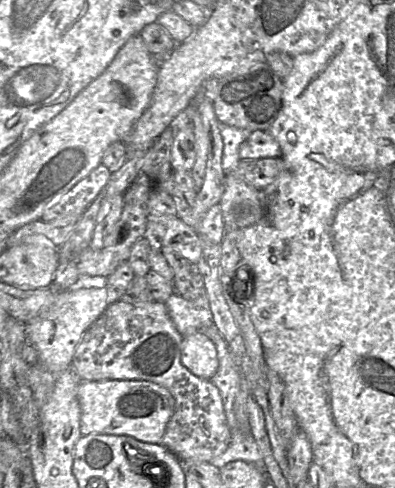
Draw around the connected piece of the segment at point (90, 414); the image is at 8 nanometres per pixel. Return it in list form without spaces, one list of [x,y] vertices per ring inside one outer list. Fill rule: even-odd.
[[[145,380],[81,381],[77,397],[82,435],[127,435],[152,444],[161,443],[175,405],[174,397],[165,387]]]

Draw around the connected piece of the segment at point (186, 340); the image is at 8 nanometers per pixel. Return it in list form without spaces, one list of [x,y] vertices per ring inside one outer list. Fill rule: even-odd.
[[[200,332],[183,337],[181,363],[194,375],[211,380],[219,367],[216,345]]]

